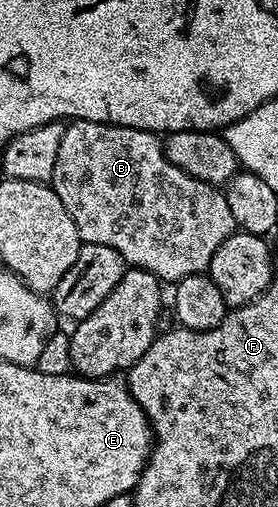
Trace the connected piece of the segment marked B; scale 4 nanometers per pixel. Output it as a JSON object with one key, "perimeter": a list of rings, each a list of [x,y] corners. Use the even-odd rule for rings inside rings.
{"perimeter":[[[88,119],[68,122],[63,129],[61,146],[57,149],[57,165],[53,165],[49,185],[57,193],[57,197],[61,197],[61,205],[65,205],[65,209],[69,209],[69,217],[73,217],[73,225],[77,225],[77,233],[83,243],[109,245],[113,249],[117,249],[117,253],[121,253],[124,264],[153,273],[160,281],[167,282],[168,279],[168,284],[171,285],[190,275],[204,274],[210,268],[213,253],[217,253],[219,246],[237,230],[226,194],[220,188],[197,181],[193,177],[189,177],[189,173],[177,169],[177,165],[173,165],[165,157],[163,139],[156,132],[143,131],[139,127],[116,127],[109,123],[94,123]]]}

